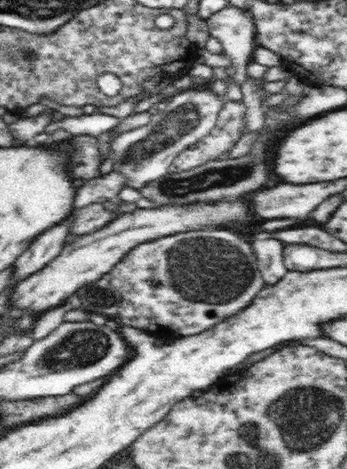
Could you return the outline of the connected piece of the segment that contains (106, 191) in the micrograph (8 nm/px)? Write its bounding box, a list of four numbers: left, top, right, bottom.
[74,172,126,209]

